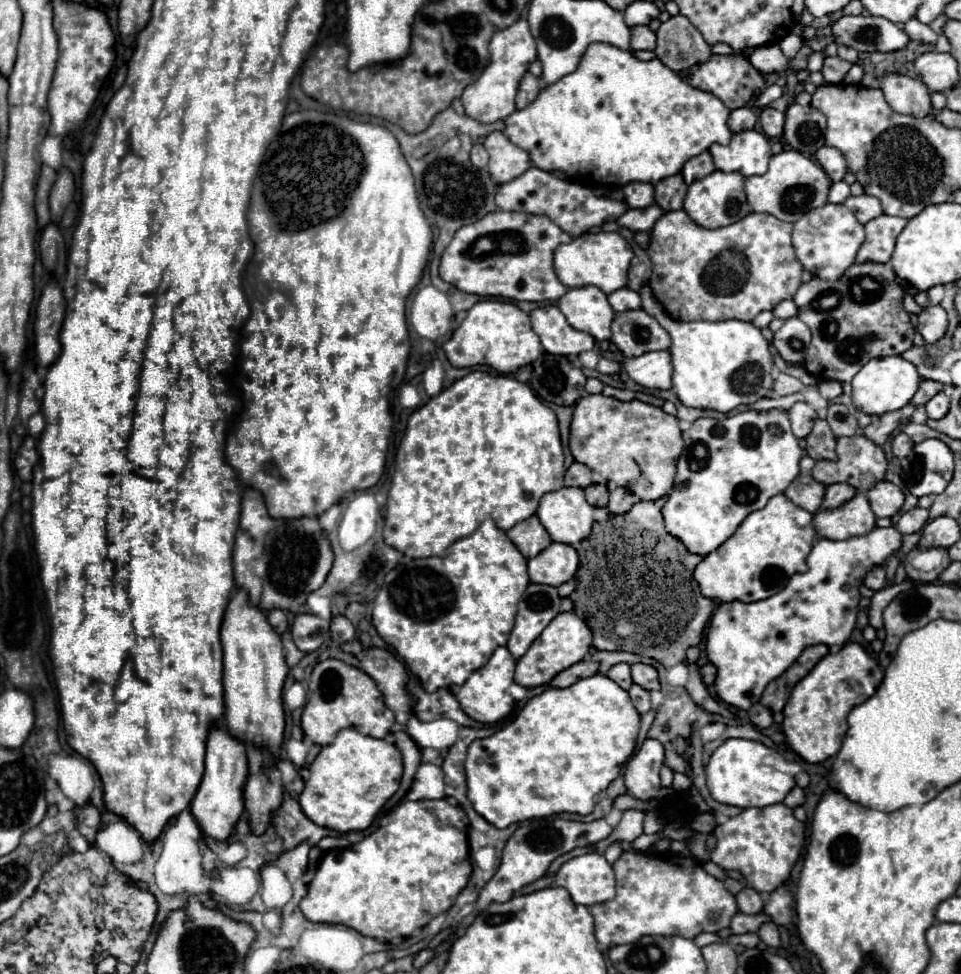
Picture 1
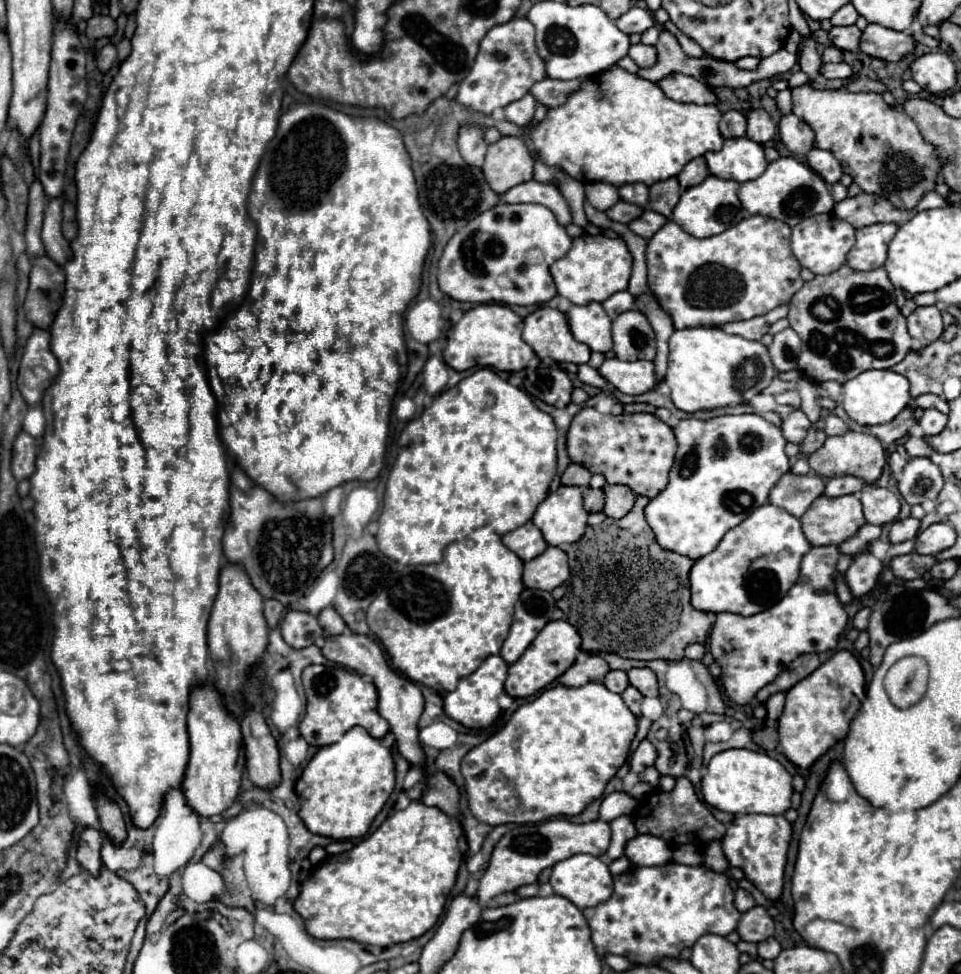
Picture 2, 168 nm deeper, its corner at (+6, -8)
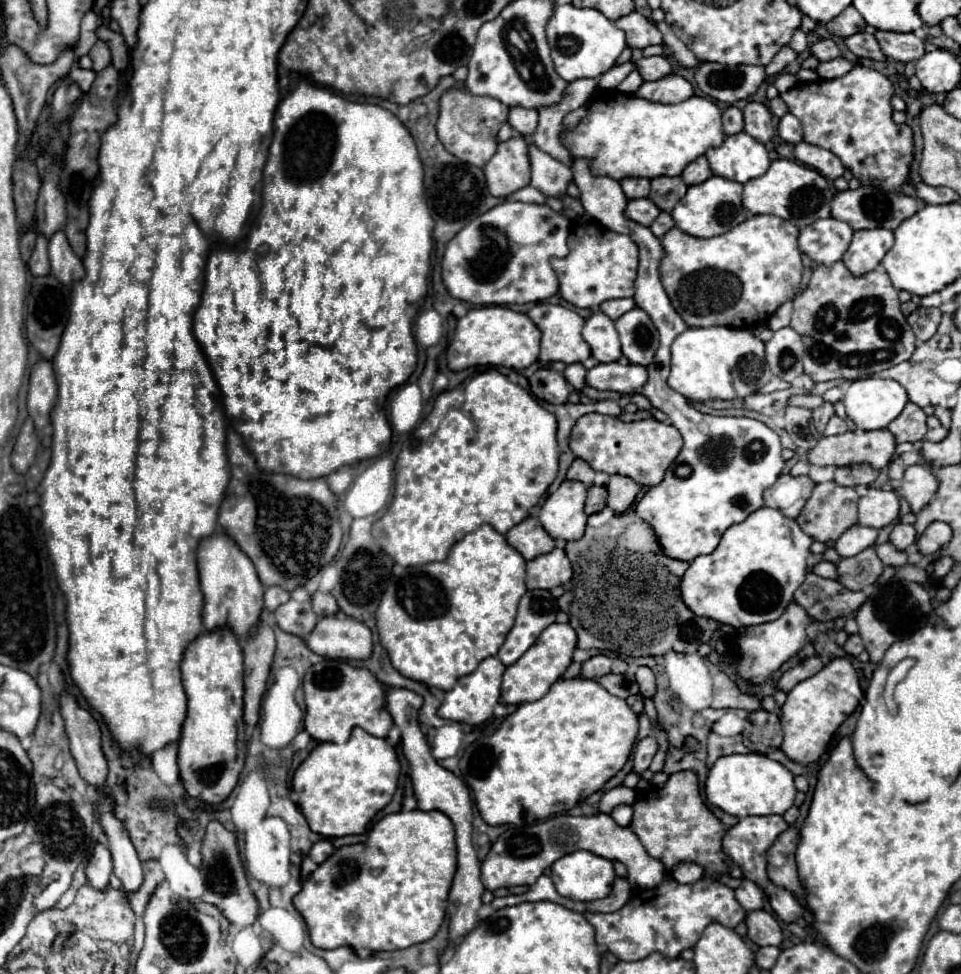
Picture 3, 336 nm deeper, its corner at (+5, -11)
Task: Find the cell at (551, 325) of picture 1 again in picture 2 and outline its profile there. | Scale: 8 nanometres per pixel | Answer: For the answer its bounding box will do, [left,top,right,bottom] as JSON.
[523,306,591,364]

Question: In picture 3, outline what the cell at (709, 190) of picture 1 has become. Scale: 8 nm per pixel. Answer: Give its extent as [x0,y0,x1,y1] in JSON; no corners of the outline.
[672,175,748,237]

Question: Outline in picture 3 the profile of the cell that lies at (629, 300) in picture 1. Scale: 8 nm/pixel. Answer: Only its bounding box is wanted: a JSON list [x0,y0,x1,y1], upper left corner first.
[600,299,636,321]

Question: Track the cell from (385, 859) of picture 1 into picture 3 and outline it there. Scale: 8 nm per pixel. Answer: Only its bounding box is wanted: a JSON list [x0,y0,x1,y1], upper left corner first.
[294,811,456,951]

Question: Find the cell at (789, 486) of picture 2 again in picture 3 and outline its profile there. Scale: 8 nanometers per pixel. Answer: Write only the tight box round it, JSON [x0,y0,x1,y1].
[764,473,814,519]

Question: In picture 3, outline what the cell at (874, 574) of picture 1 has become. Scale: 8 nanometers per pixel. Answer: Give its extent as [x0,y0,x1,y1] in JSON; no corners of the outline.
[836,547,884,591]

